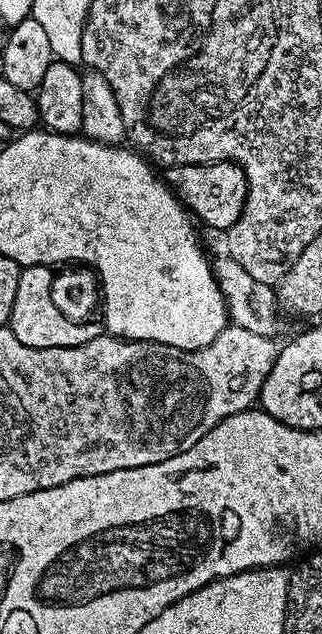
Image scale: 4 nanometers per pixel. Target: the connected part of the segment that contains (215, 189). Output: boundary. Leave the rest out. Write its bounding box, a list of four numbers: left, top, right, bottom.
[164,160,248,234]

